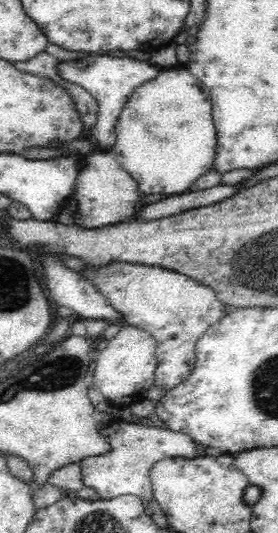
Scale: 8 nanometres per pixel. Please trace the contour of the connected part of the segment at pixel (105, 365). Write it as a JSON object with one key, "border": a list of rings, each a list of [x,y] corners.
{"border":[[[123,325],[119,332],[108,341],[108,346],[95,353],[95,373],[91,387],[95,387],[114,405],[122,411],[129,405],[146,399],[145,394],[153,385],[155,373],[155,355],[157,340],[152,335],[135,325]]]}

